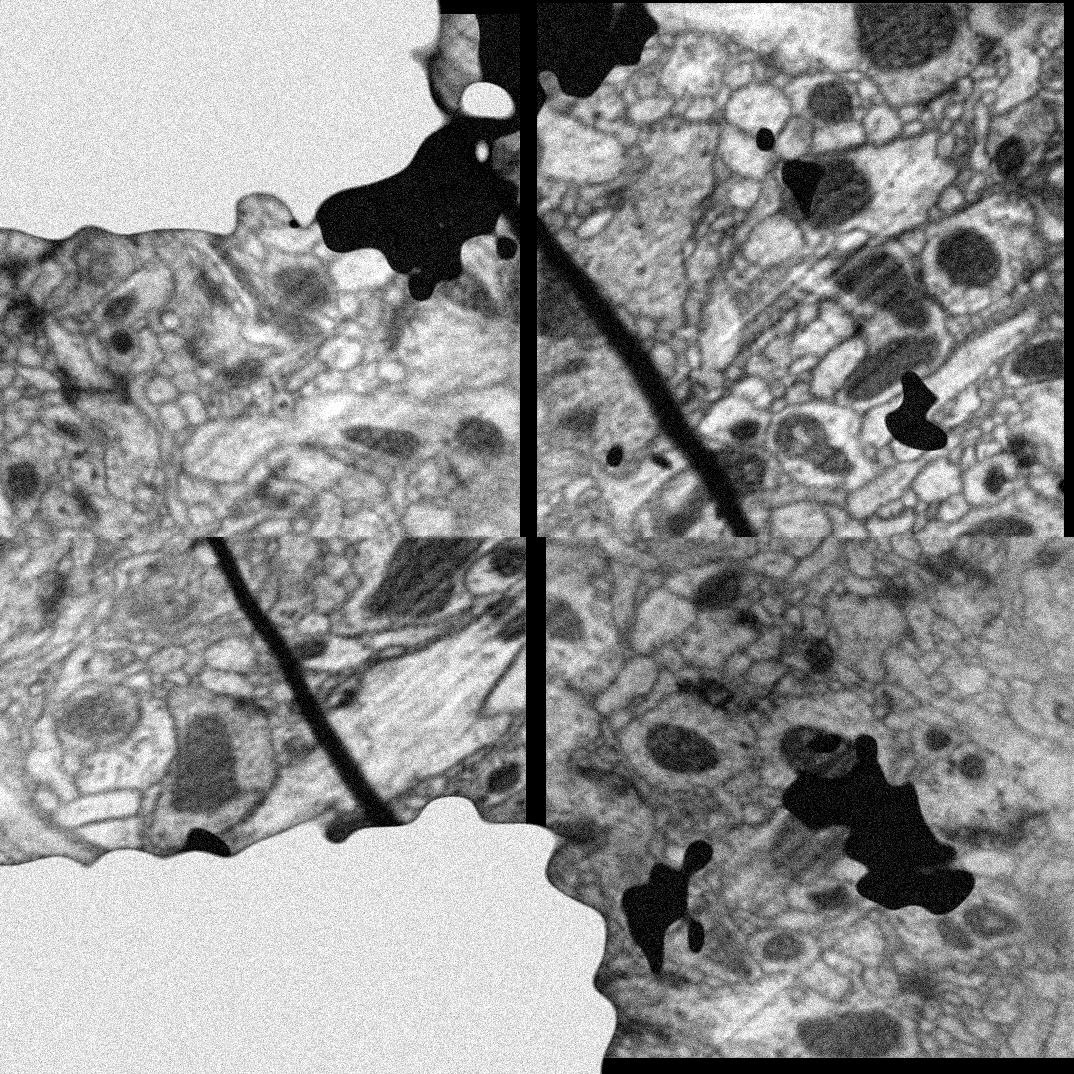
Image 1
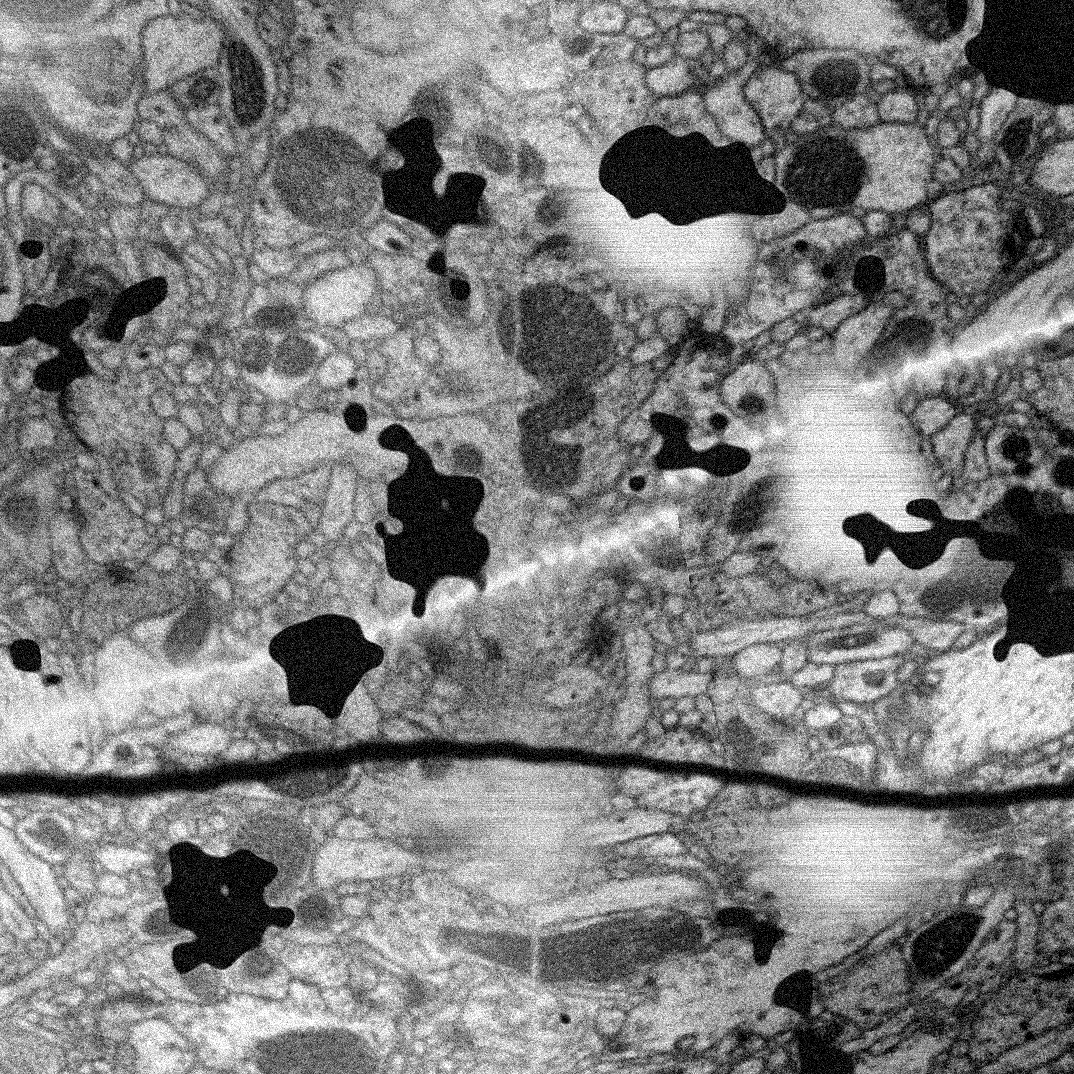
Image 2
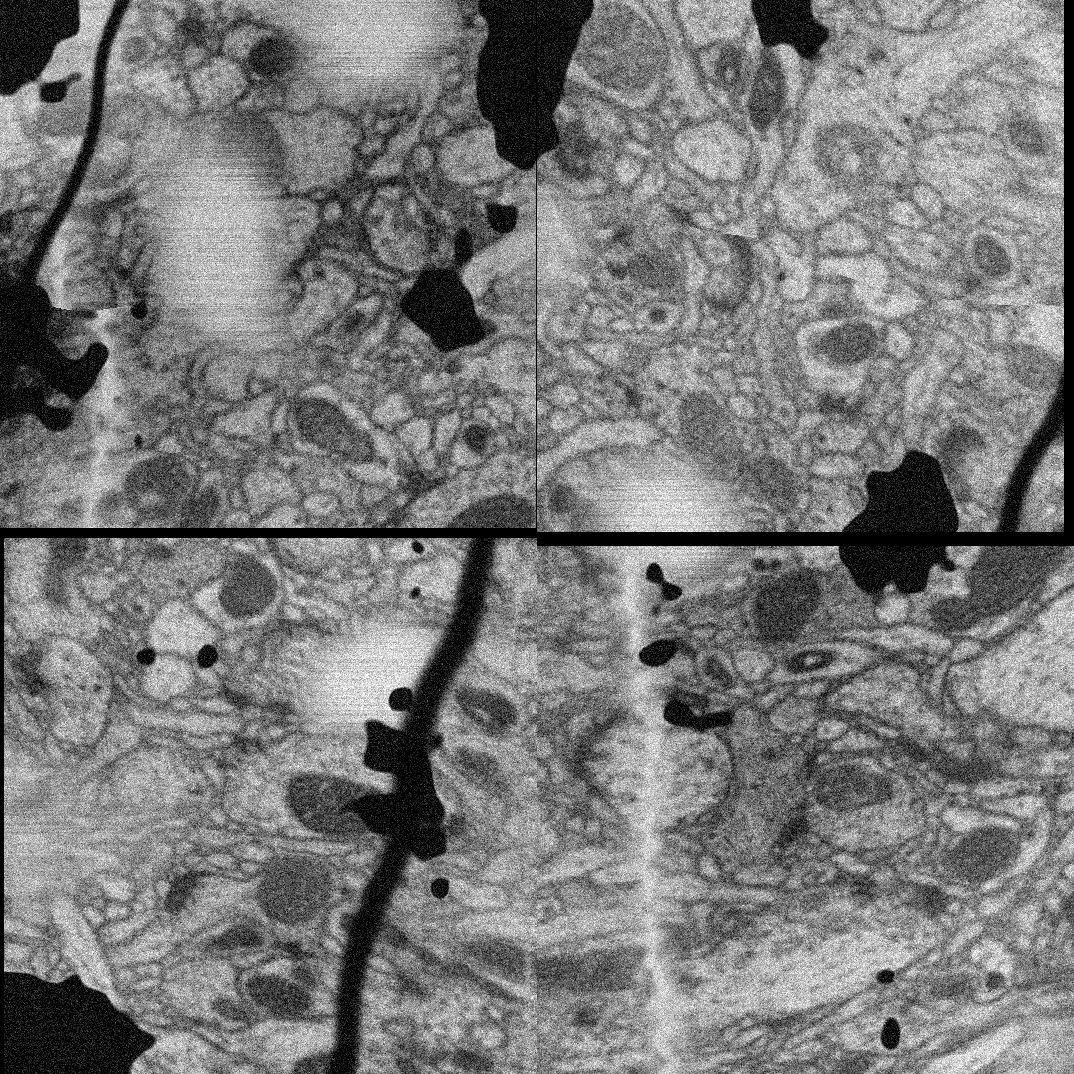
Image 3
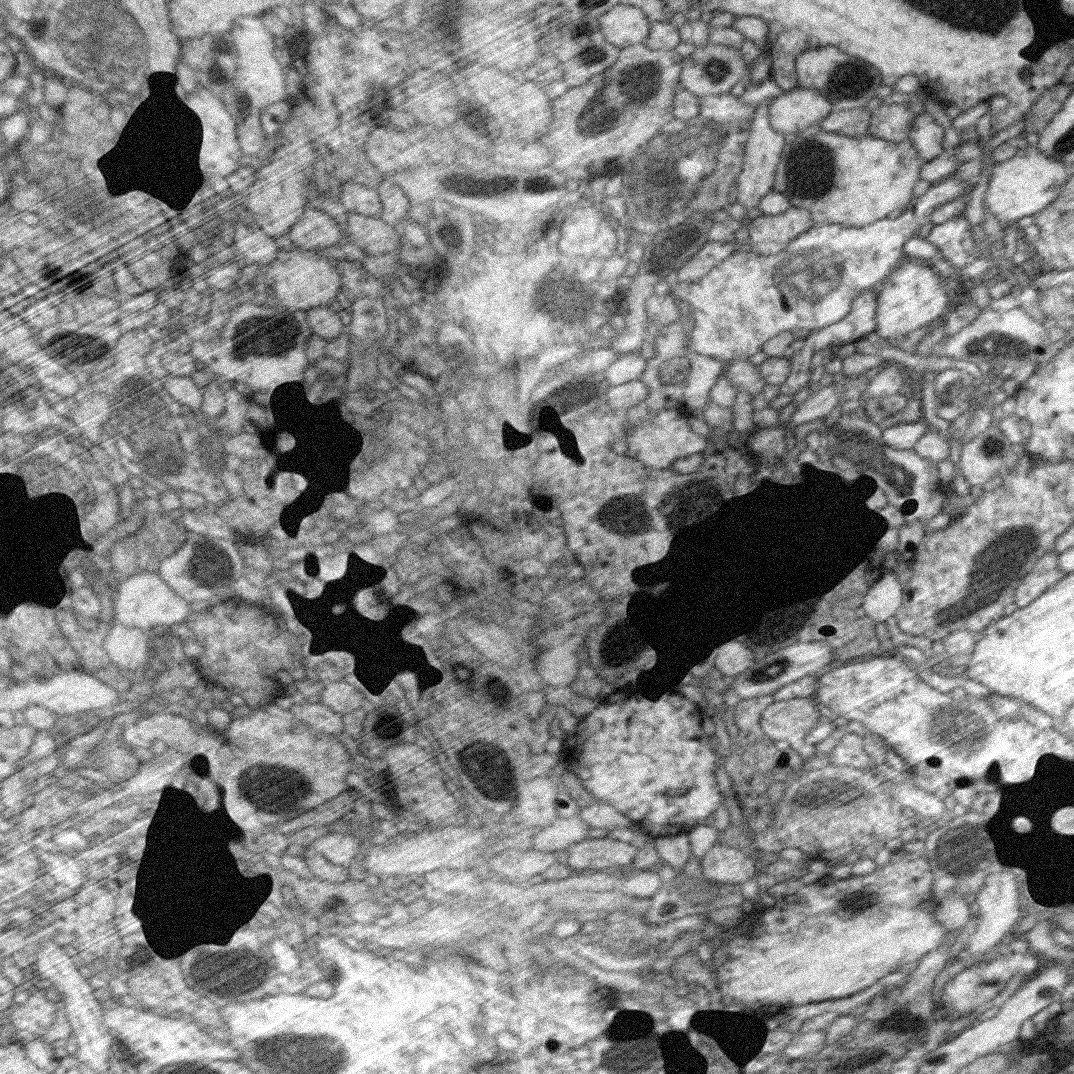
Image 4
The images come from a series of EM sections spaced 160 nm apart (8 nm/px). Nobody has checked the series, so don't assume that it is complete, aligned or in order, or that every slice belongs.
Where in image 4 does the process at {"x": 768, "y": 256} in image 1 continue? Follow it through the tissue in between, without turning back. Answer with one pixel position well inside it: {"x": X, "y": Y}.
{"x": 768, "y": 235}

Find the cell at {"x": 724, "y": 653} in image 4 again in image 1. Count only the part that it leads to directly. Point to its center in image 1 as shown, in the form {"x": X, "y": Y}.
{"x": 235, "y": 655}

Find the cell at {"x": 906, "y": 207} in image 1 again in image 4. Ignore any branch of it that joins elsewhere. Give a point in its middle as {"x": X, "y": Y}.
{"x": 858, "y": 182}

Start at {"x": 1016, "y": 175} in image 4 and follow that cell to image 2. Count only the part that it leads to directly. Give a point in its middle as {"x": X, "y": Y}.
{"x": 1067, "y": 166}

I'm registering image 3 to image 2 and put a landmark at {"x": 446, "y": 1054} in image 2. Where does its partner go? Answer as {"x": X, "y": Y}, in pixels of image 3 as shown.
{"x": 432, "y": 1054}

